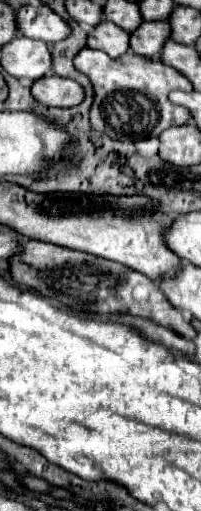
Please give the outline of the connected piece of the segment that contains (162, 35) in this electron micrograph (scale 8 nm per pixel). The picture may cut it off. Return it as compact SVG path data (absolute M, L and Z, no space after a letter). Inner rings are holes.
M143 22L131 34L131 50L147 58L159 56L163 44L171 38L171 24L167 22Z

